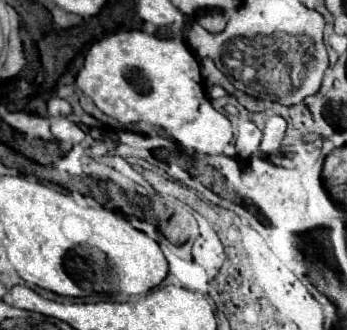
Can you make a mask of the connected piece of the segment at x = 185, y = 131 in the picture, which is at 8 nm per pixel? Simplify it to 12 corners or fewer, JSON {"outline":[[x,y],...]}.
{"outline":[[209,101],[183,123],[183,147],[209,155],[231,143],[231,121]]}

